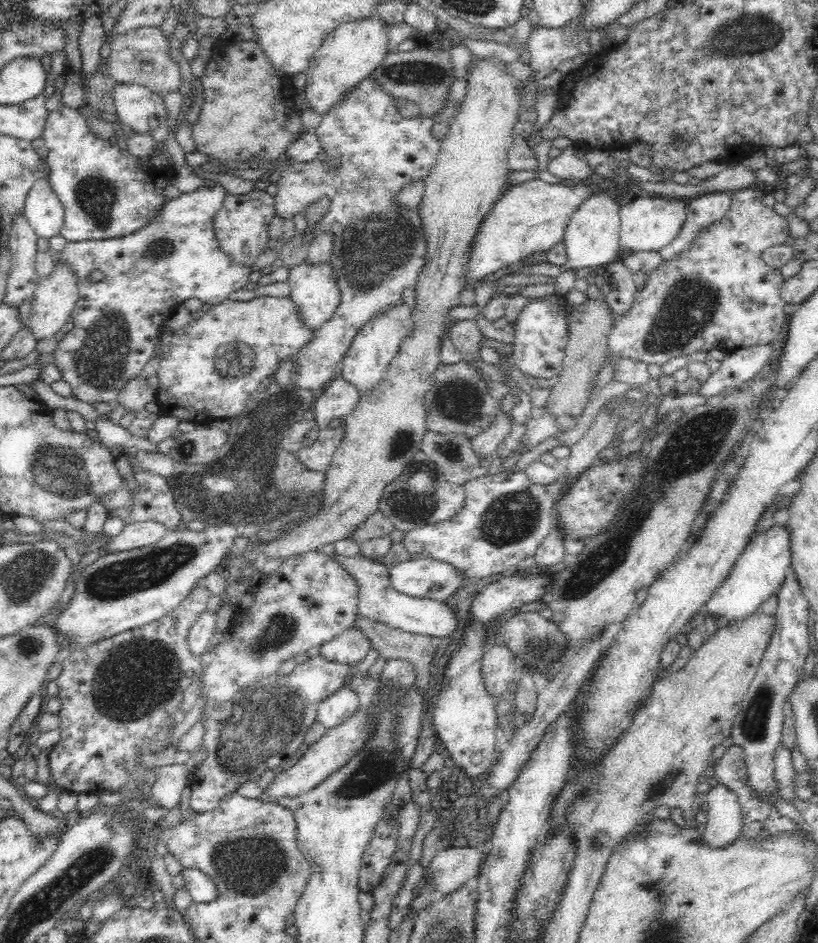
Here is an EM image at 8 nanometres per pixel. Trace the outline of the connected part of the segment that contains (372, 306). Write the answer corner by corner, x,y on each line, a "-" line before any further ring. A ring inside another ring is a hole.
364,79
362,82
358,82
354,88
350,88
350,92
332,106
332,110
328,110
328,114
322,115
322,122
316,126
315,136
319,139
321,147
326,150
328,154
327,161
319,163
317,160
310,162
296,161
293,165
288,167
286,170
281,172
280,179
277,181
277,193
273,196
275,200
275,215
284,219
294,219
294,217
301,216
305,217
307,214
307,209
320,198
329,198
330,210
314,224
314,228
311,228
314,233
320,232
329,232
332,239
332,248
329,256
329,265
332,266
332,276
334,277
334,282
338,287
340,293
340,302
332,315
332,318
329,318
320,328
317,328
313,335
308,339
308,342
305,342
298,350
298,354
295,357
295,361
299,362
299,374
297,376
296,385
304,390
312,390
317,393
321,392
325,386
335,378
339,371
341,363
343,362
344,356
348,353
348,350
354,340
354,337
360,328
366,326
374,316
386,312
388,308
394,308
398,304
403,304
404,299
402,295
404,290
412,289
415,290
416,284
418,284
418,278
420,278
420,272
422,272
424,266
426,266
426,240
424,238
424,224
422,218
420,217
420,210
418,207
409,208
408,206
403,206
399,204
396,196
399,196
400,190
404,188
410,181
414,179
424,179
430,174
431,168
436,162
438,157
439,141
435,140
432,136
432,126
434,122
431,118
419,116
417,118
403,118
399,112
399,108
396,105
397,101
394,98
390,97
388,93
378,87
378,84
369,79
-
340,160
340,168
338,170
329,170
330,162

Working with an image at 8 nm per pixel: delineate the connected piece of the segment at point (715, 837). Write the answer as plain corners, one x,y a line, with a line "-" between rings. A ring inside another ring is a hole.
724,783
709,786
702,801
708,820
700,828
708,846
728,844
742,833
744,817
738,797

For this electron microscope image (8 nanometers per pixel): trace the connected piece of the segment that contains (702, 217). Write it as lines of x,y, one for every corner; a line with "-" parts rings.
730,192
702,193
688,201
686,205
686,220
678,234
660,250
663,260
678,258
682,252
694,246
696,236
702,230
716,222
722,221
728,213
731,204

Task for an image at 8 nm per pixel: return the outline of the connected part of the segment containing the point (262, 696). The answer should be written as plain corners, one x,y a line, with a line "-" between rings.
321,655
308,657
291,673
262,678
231,702
208,710
202,740
208,756
189,780
189,808
197,813
212,810
226,793
236,791
245,780
256,781
266,769
276,773
292,766
305,750
304,735
315,721
320,702
343,687
350,667
348,663
329,661

